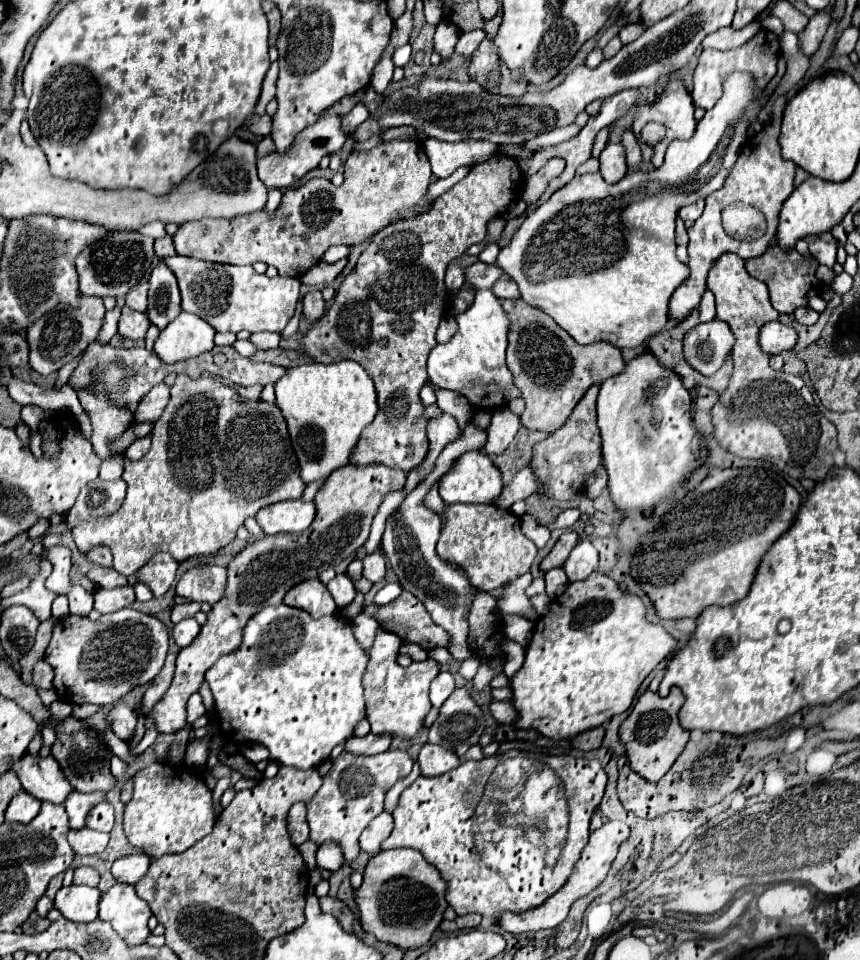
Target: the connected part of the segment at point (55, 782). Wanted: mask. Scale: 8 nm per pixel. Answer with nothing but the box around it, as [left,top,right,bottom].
[12,754,72,804]

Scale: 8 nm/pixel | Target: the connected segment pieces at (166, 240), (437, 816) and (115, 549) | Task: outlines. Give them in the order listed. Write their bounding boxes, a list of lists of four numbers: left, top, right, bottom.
[[154,236,176,258],[382,756,508,922],[72,374,304,574]]

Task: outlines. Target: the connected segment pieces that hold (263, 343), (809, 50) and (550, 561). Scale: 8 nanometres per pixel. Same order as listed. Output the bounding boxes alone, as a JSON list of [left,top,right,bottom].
[[250,332,280,350],[798,10,830,56],[540,530,578,572]]

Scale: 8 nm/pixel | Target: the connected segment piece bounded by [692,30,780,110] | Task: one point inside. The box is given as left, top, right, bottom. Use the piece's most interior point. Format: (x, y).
(759, 56)

